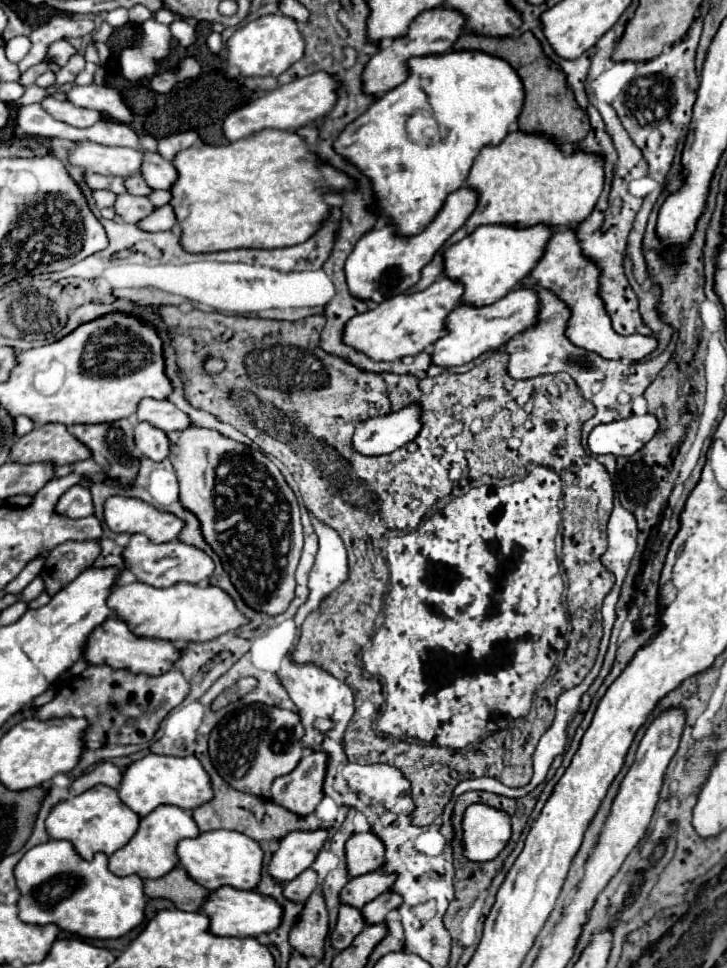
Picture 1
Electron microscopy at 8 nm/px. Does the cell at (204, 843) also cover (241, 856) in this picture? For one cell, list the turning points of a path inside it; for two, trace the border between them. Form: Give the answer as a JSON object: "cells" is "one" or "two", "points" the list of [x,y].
{"cells":"one","points":[[238,846]]}

